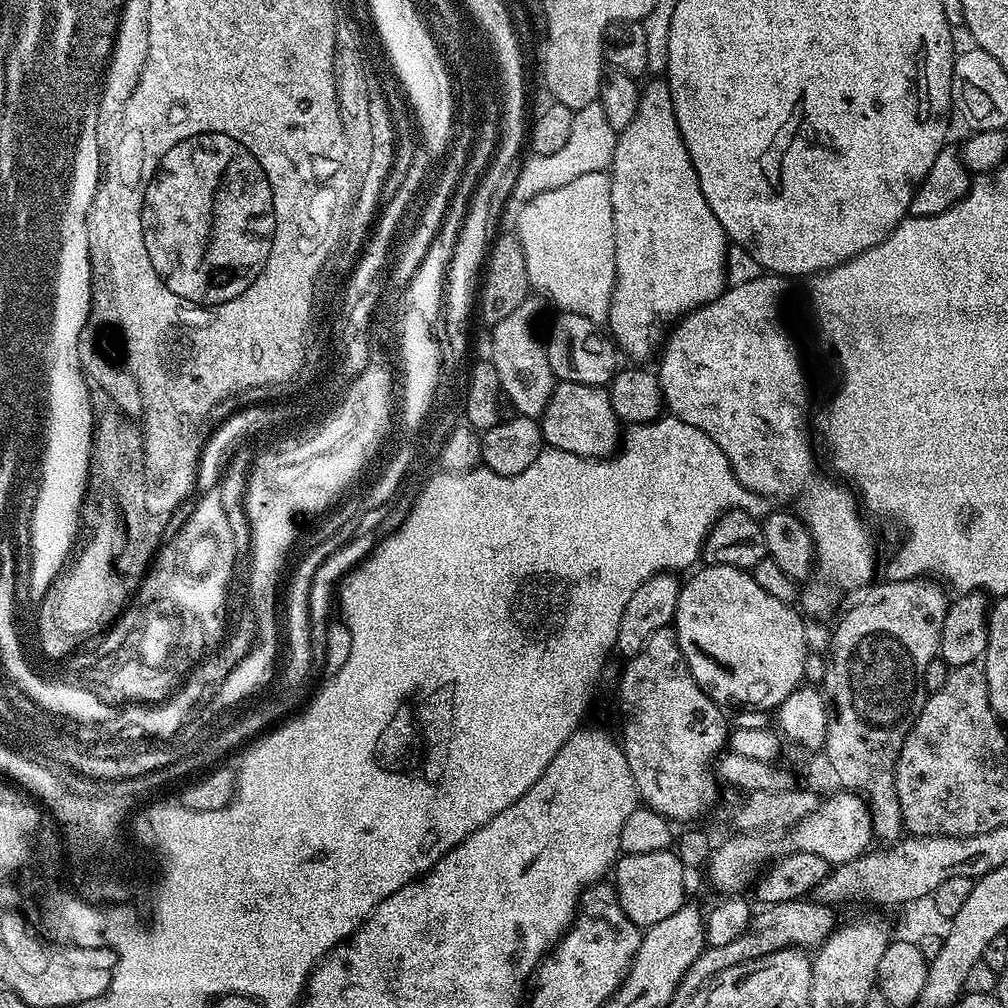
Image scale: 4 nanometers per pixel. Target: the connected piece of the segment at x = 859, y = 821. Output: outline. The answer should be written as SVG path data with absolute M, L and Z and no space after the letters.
M837 791L837 796L832 796L828 801L817 803L816 809L809 813L804 820L799 820L795 828L791 829L792 836L791 847L798 852L806 854L818 854L818 858L826 858L830 866L845 864L851 860L856 860L859 856L864 855L873 847L874 837L872 834L872 815L863 796L851 791Z

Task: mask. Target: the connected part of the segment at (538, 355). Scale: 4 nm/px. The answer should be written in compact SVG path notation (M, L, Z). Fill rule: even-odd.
M529 298L522 302L522 306L518 306L518 310L514 310L514 314L508 314L506 318L491 327L492 332L492 356L490 362L494 366L494 370L498 370L498 382L500 383L500 391L513 404L513 409L522 410L523 415L539 418L546 410L546 406L550 402L550 394L554 387L554 377L552 375L552 367L548 361L548 349L543 343L536 341L536 328L532 323L536 320L536 315L540 312L540 304L535 298Z

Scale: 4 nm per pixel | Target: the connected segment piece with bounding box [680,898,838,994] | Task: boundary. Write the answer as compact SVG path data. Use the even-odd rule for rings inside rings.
M812 898L778 902L761 907L748 921L745 932L734 938L734 942L726 942L726 946L705 947L704 953L690 966L690 970L686 970L686 974L680 980L680 992L684 994L696 992L722 970L730 970L730 966L745 964L747 960L769 956L783 948L815 949L823 944L837 927L838 921L832 912L835 911L829 905L819 903Z

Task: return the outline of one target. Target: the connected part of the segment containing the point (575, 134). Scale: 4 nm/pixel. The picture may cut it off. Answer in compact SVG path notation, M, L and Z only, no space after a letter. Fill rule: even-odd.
M599 102L575 109L565 144L554 150L554 154L525 155L522 163L515 169L516 181L512 184L515 203L525 204L528 200L538 198L538 194L546 194L546 190L558 190L558 186L566 186L566 182L574 182L574 178L582 178L582 174L608 172L614 158L617 135L610 122L606 122L606 112Z

